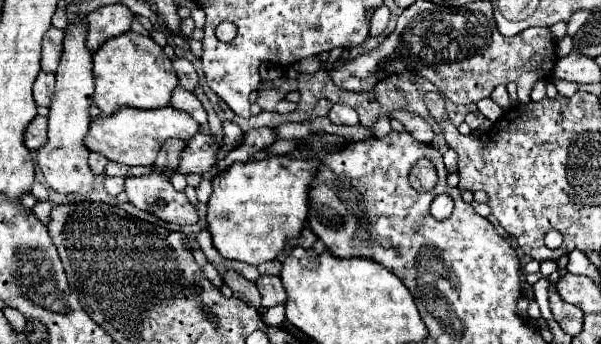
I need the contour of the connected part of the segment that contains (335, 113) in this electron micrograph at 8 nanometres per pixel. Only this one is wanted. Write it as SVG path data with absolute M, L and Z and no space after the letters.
M335 104L335 106L329 110L327 116L329 116L329 120L331 120L333 124L349 124L349 126L353 126L353 124L359 122L355 110L349 108L349 106L343 106L343 104Z

